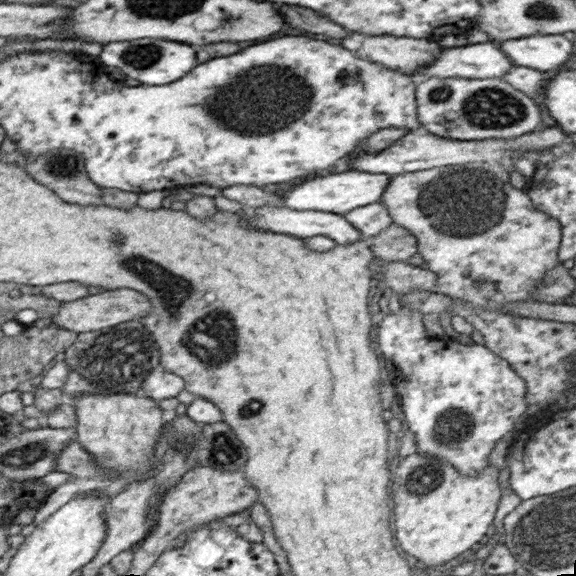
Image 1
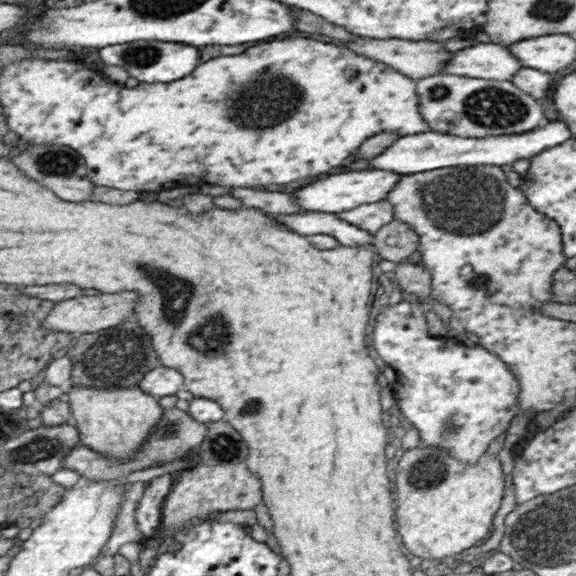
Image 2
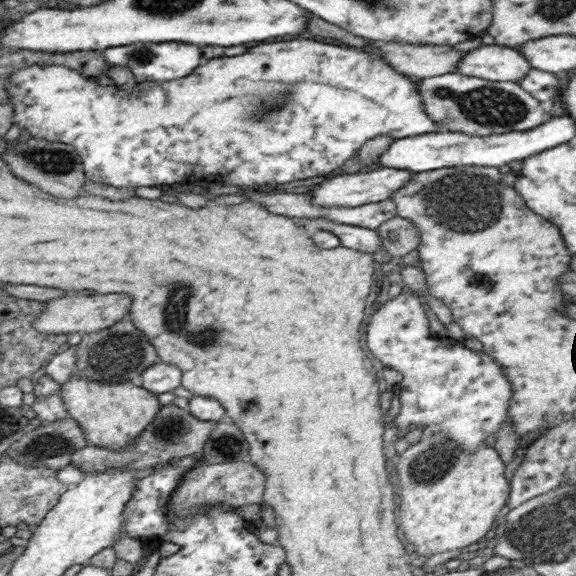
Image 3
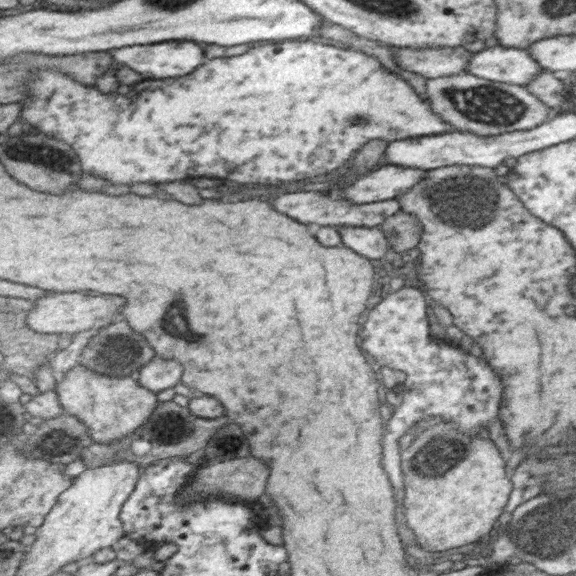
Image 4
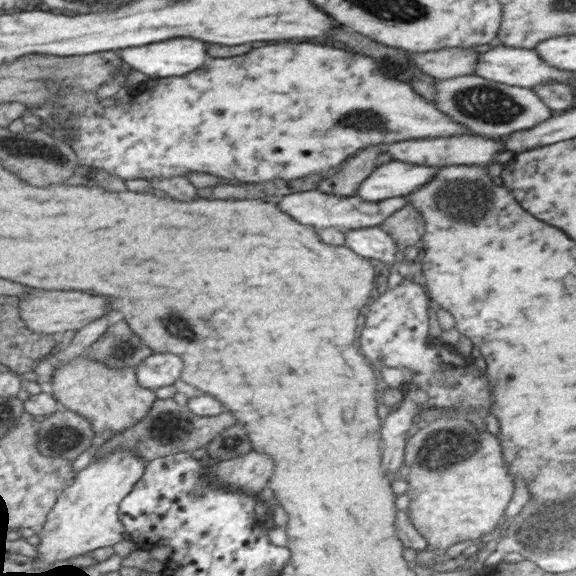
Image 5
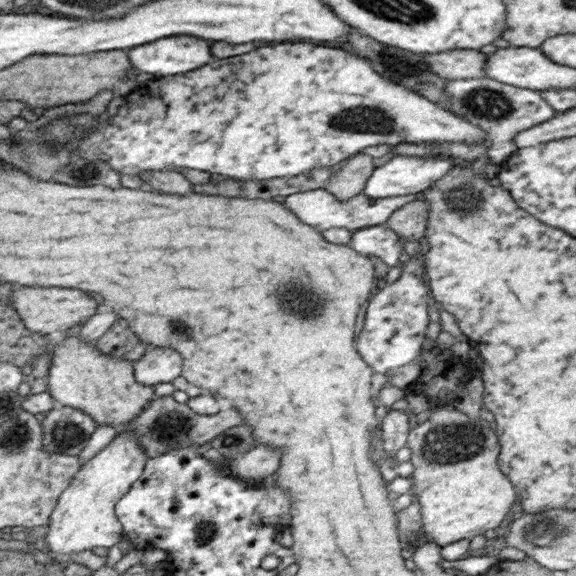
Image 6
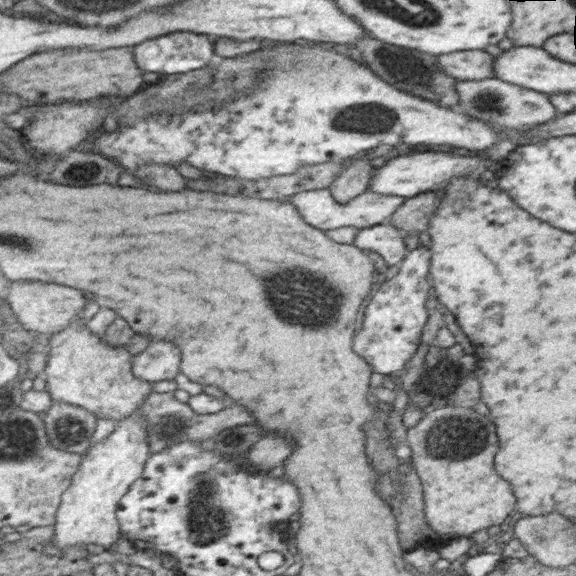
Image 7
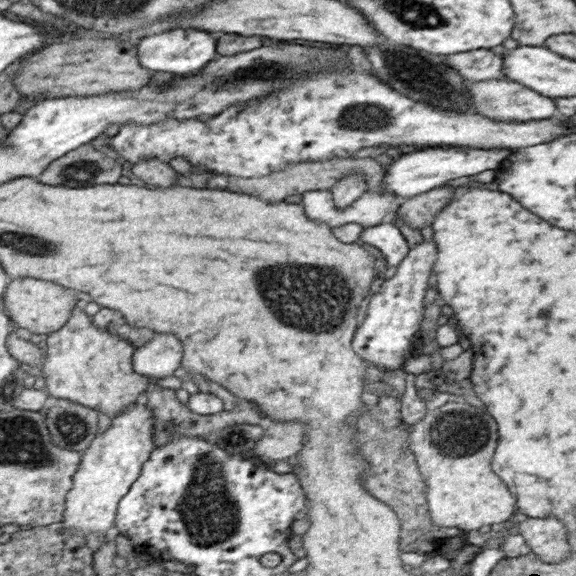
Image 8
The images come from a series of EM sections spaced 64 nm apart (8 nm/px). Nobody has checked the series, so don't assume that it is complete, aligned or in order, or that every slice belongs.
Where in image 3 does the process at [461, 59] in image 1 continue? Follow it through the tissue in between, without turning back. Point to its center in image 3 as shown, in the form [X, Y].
[496, 64]

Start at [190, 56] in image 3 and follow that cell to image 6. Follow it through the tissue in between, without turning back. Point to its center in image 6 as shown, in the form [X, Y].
[174, 55]

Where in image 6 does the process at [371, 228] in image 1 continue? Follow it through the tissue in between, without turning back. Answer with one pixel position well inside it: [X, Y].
[320, 208]

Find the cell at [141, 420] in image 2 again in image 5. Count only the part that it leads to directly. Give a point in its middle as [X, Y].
[111, 399]

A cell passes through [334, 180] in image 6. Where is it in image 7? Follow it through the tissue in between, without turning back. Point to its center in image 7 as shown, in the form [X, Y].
[355, 178]

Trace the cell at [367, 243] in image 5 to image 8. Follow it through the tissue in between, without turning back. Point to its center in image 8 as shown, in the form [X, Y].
[387, 238]

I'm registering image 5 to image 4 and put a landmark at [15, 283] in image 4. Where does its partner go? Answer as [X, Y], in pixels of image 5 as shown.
[15, 283]

